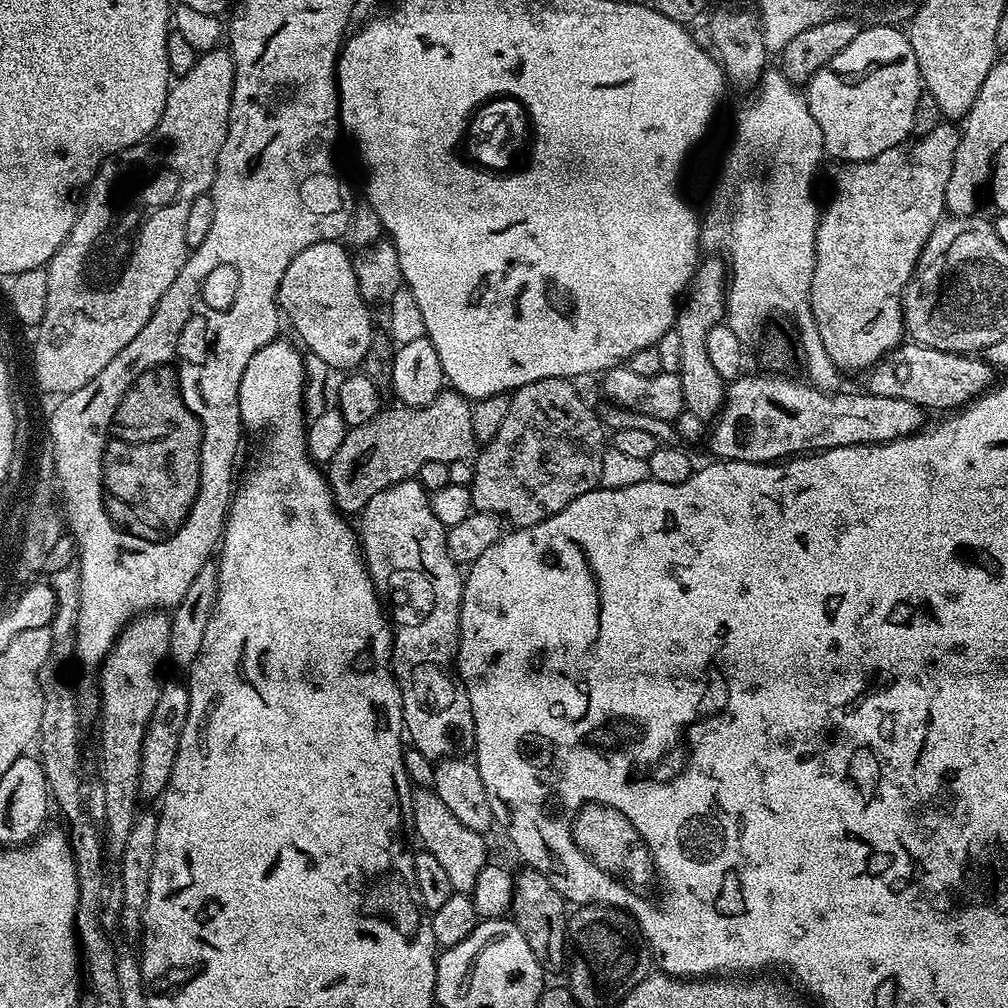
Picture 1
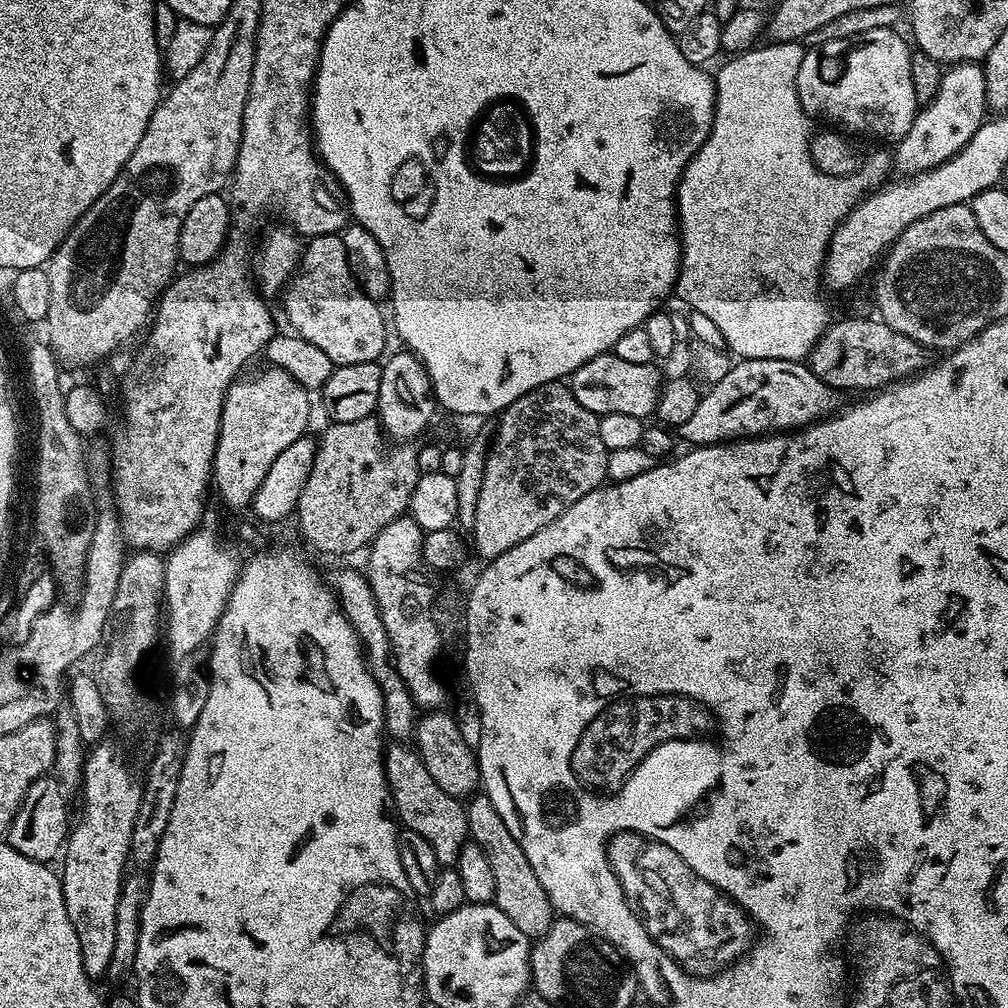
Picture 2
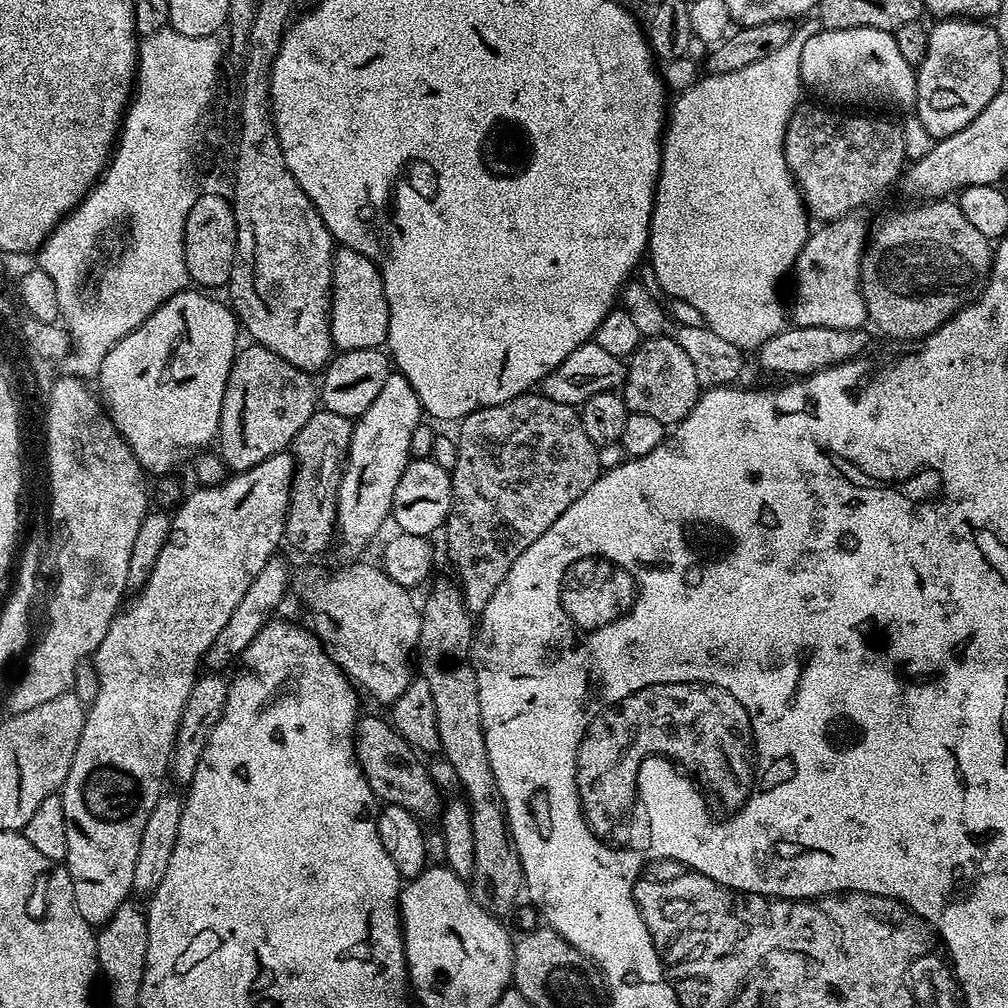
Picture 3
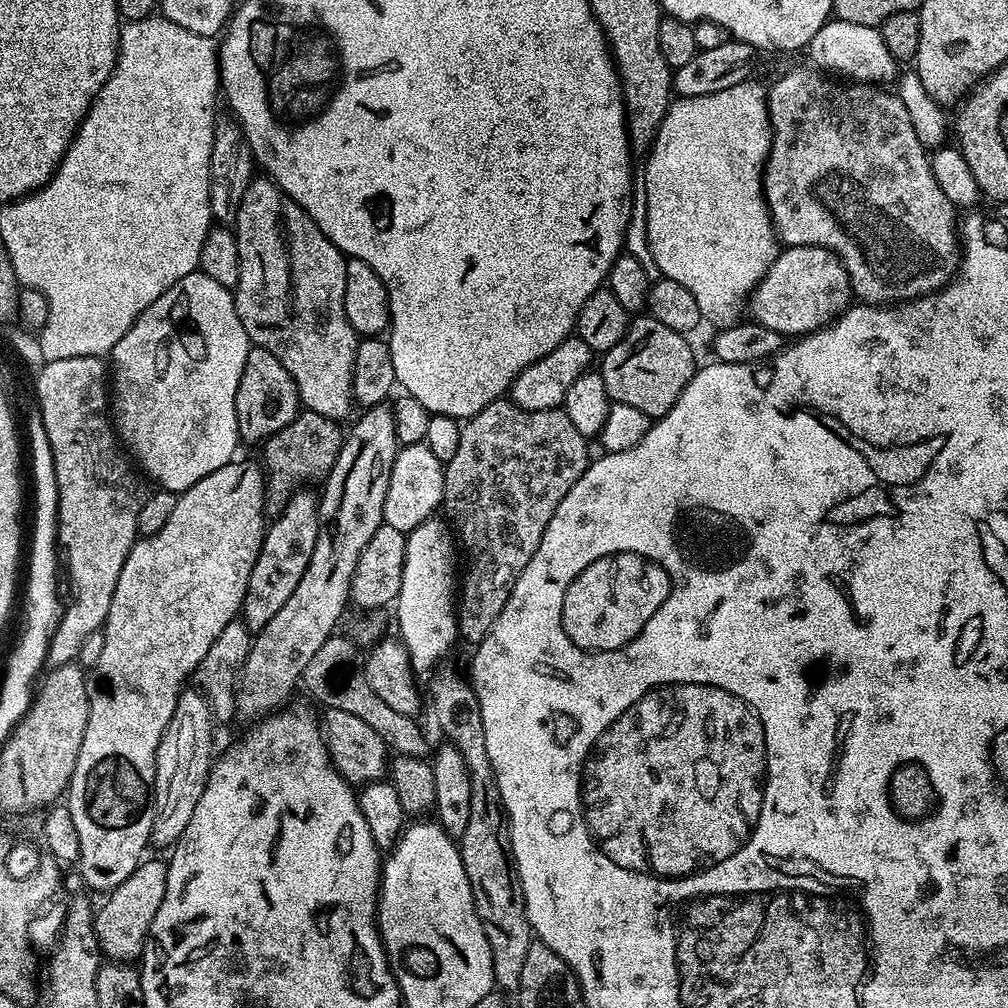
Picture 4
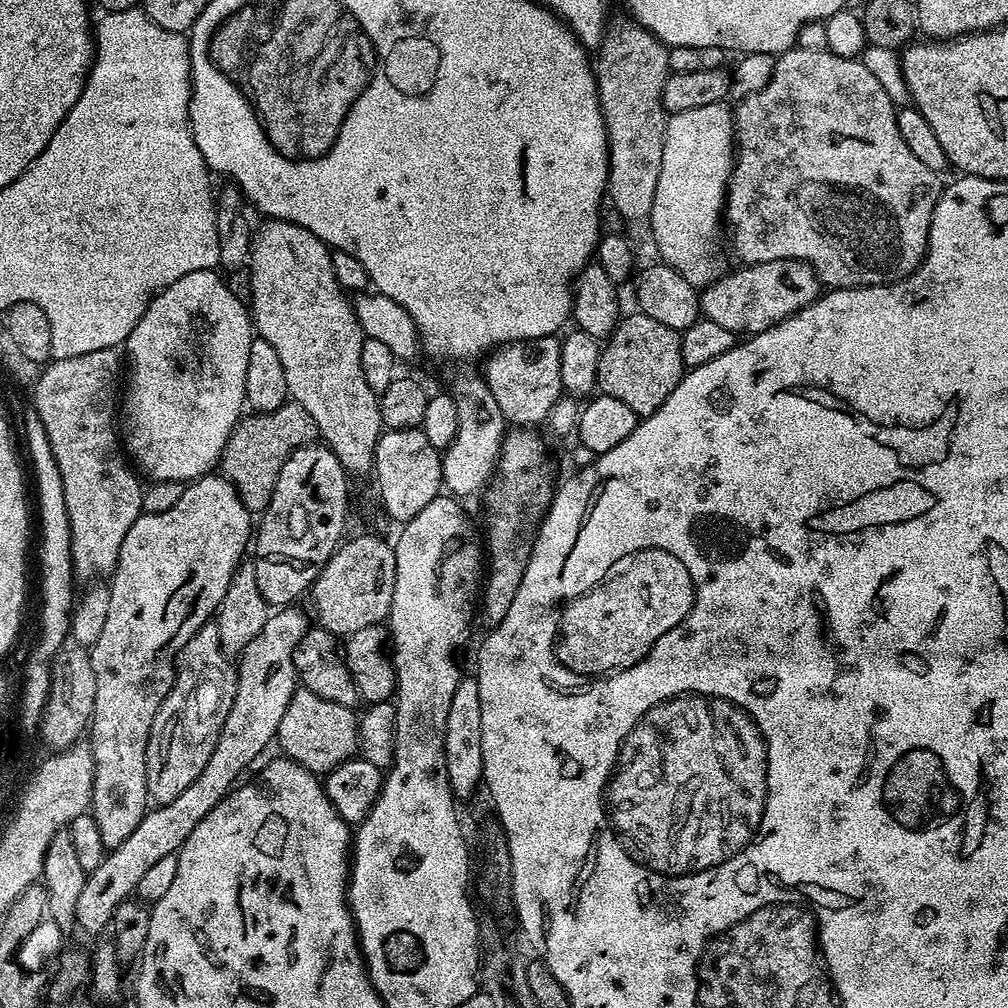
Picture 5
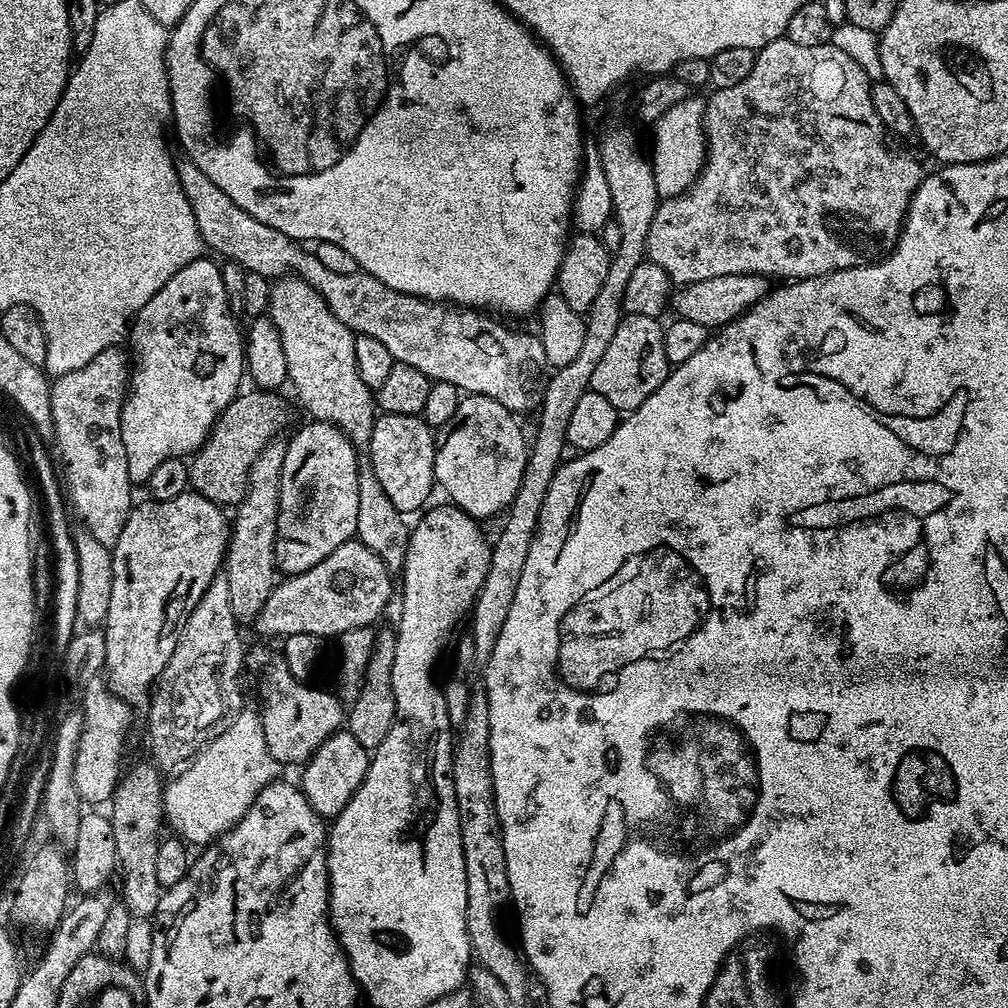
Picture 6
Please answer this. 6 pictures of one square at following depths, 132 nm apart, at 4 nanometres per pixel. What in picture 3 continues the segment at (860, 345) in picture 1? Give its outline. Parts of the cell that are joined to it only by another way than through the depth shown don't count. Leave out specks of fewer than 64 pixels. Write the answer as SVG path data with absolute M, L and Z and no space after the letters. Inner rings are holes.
M940 18L936 25L928 28L928 49L926 58L916 68L916 107L914 115L921 120L933 138L958 134L962 126L970 126L982 110L1000 93L1006 84L1006 73L1002 70L1002 46L995 27L984 20L967 18Z

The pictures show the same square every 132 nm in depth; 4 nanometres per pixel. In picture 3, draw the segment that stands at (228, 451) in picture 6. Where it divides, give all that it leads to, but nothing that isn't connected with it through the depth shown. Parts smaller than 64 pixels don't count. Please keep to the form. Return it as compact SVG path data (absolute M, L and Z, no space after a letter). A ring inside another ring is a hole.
M316 410L309 421L300 429L297 436L293 438L290 451L296 462L296 472L292 476L292 493L290 494L290 502L288 503L288 513L286 514L286 522L284 523L284 540L287 543L292 543L294 547L300 552L305 552L308 556L316 556L319 552L324 552L328 548L328 543L333 543L334 537L337 535L336 531L336 491L340 485L340 473L348 459L348 447L350 446L350 438L352 437L353 421L349 417L342 414L334 414L333 412L326 412L323 410Z

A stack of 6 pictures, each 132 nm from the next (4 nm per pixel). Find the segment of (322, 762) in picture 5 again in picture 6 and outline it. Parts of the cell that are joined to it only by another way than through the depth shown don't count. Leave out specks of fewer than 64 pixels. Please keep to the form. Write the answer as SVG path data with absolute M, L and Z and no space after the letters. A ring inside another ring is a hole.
M280 662L269 670L268 680L272 685L268 688L268 701L262 709L266 746L281 766L303 766L320 749L322 742L326 742L326 738L341 731L346 720L345 705L340 705L338 697L320 688L311 688L311 683L297 680Z

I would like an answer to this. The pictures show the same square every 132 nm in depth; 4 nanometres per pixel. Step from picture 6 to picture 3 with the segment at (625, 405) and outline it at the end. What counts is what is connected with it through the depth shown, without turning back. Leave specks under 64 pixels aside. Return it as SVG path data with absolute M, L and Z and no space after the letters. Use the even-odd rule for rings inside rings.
M668 334L641 339L626 364L622 395L629 412L658 418L666 426L681 424L694 410L702 391L689 355Z

